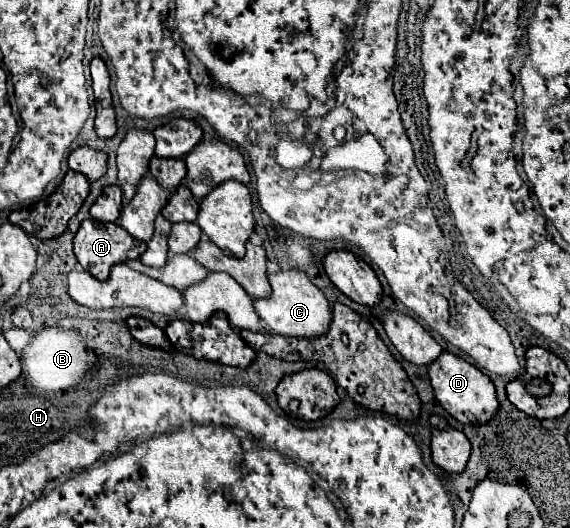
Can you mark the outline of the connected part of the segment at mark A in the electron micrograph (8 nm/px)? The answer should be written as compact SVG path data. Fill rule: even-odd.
M91 218L83 220L83 224L81 224L81 228L75 236L75 256L77 256L79 264L99 280L107 280L109 272L115 264L123 264L131 258L141 258L145 248L147 248L145 242L139 242L139 240L131 238L121 226L117 226L113 222L107 222L107 224L95 222Z

